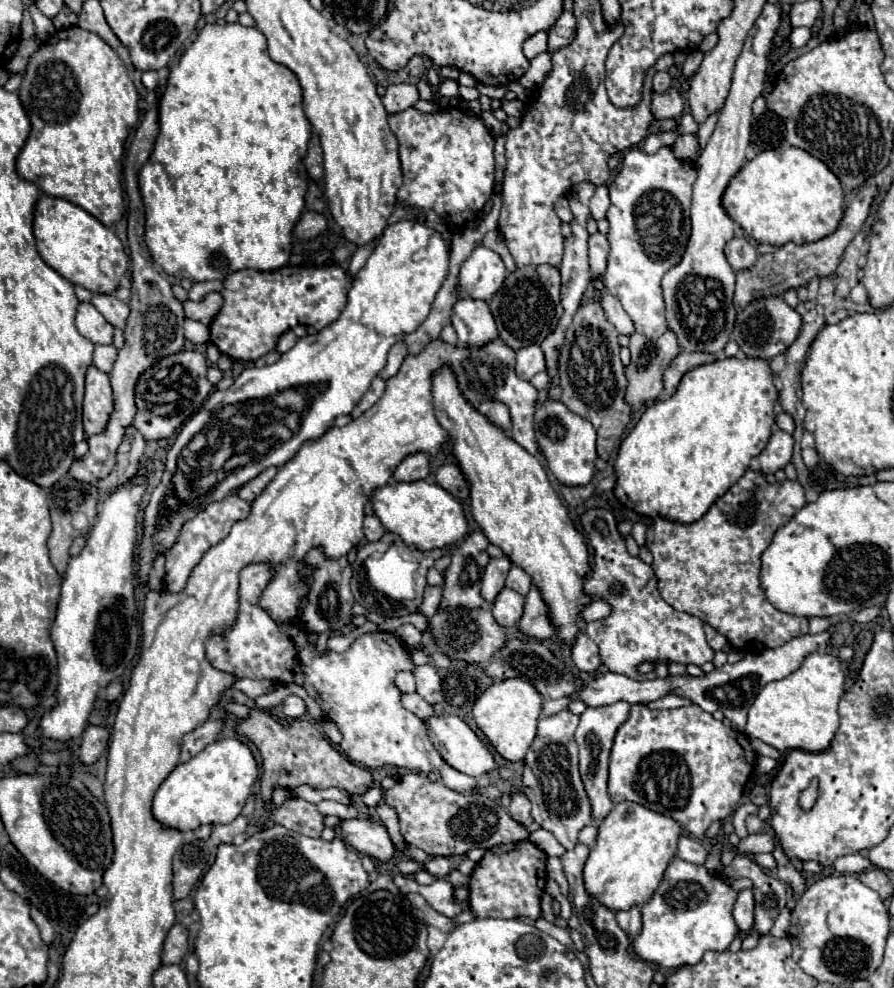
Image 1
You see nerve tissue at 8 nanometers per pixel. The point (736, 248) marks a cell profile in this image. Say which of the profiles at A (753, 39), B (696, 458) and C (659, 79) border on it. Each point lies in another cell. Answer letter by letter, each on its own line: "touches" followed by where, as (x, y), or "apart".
A: touches (726, 256)
B: apart
C: apart

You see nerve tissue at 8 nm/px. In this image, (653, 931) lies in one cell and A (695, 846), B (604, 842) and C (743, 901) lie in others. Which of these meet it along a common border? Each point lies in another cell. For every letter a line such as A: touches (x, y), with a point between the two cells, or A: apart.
A: touches (689, 861)
B: touches (659, 883)
C: touches (732, 912)

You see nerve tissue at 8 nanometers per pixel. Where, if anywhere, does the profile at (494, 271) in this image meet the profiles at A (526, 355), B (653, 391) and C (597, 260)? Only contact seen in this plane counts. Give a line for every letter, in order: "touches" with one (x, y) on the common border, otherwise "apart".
A: apart
B: apart
C: apart

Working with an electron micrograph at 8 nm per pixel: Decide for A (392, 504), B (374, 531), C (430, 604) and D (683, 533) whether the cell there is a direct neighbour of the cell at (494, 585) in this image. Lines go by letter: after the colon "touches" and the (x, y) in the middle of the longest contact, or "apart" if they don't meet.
A: apart
B: apart
C: apart
D: apart

